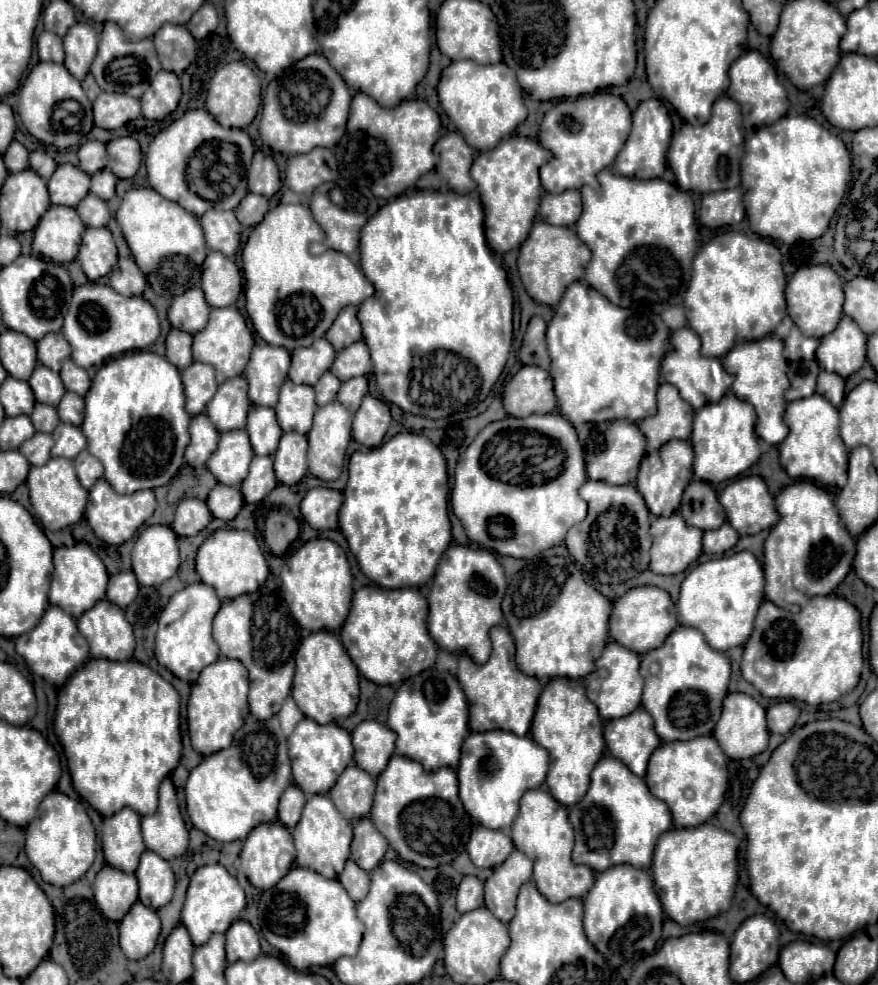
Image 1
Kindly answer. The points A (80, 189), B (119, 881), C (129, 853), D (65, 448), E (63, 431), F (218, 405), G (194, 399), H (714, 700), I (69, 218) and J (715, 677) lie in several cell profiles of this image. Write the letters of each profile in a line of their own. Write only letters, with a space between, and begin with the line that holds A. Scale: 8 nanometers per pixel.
A
B
C
D E
F
G
H J
I

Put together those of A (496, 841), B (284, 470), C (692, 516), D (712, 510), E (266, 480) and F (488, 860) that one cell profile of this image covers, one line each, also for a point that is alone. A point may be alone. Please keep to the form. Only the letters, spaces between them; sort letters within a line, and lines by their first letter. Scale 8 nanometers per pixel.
A F
B
C D
E

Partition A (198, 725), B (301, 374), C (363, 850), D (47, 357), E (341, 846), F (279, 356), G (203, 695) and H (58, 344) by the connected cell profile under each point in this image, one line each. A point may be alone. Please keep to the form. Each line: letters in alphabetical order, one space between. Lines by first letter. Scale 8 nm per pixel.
A G
B
C
D H
E
F

